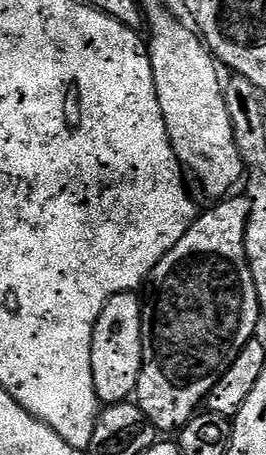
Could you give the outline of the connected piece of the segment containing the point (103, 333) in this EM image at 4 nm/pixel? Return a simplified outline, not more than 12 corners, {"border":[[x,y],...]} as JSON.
{"border":[[115,294],[99,314],[91,374],[102,405],[137,391],[142,297]]}

